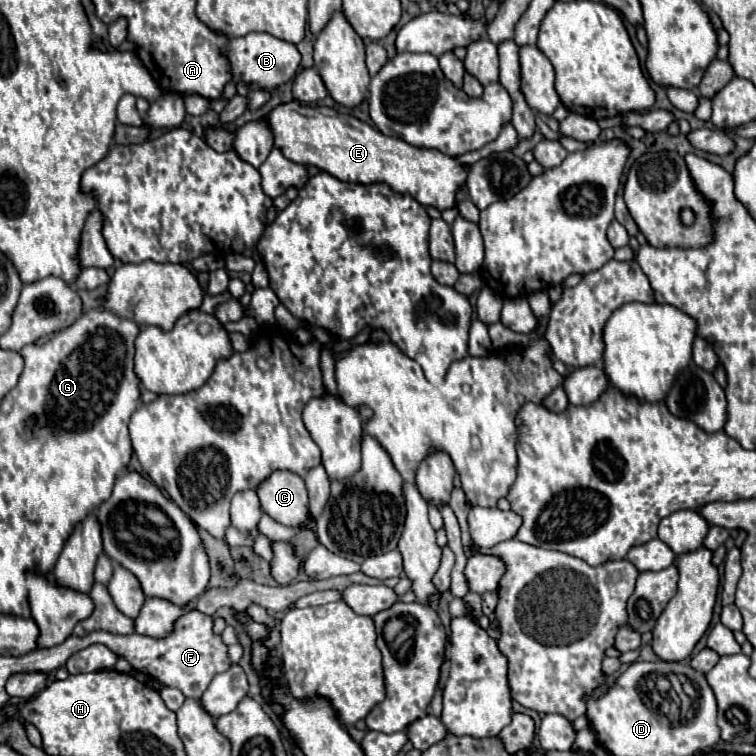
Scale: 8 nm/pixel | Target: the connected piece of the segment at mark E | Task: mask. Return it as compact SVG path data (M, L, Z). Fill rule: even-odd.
M292 101L270 111L266 121L274 131L276 147L280 147L290 161L314 165L340 181L360 185L386 183L392 191L412 195L420 205L436 207L438 211L454 209L456 191L466 189L468 167L454 157L436 149L408 145L400 137L388 137L354 115L342 115L330 107L310 107Z

